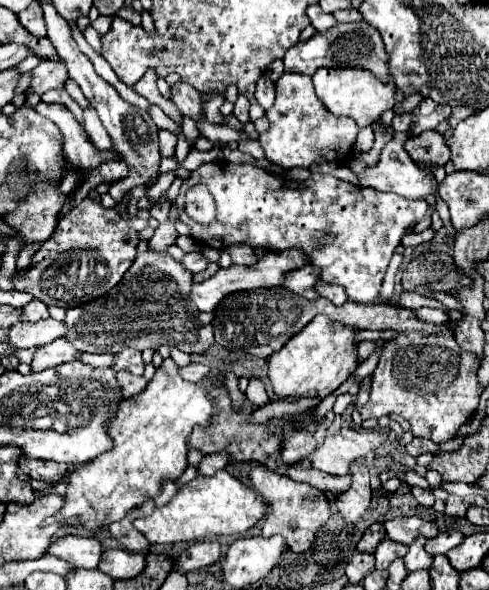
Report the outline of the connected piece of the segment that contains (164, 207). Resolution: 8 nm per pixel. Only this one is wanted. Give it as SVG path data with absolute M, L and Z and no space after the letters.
M163 195L163 199L161 199L157 205L153 205L153 209L151 209L149 213L151 213L151 217L155 217L159 223L163 223L163 221L167 221L169 207L171 207L171 201L167 201L167 197Z

